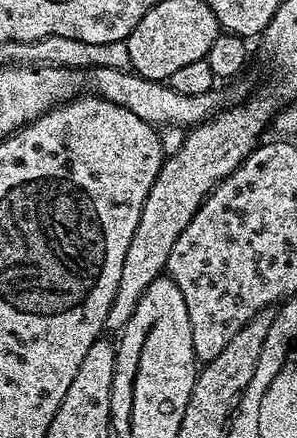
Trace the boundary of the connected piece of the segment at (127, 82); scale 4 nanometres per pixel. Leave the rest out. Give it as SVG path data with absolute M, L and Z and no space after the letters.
M95 66L92 67L89 76L89 86L93 89L90 91L95 92L96 97L106 98L111 104L119 104L119 108L127 108L131 112L135 112L135 116L139 116L139 120L152 122L157 128L167 126L192 128L201 122L206 122L223 106L216 89L196 96L183 96L183 92L175 92L175 88L171 88L165 82L147 80L143 76L133 73L132 69L116 70Z

